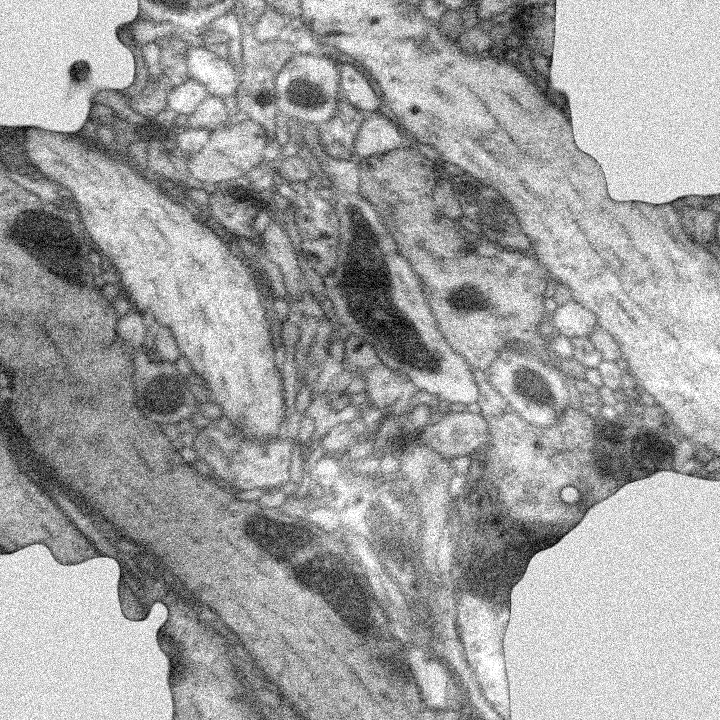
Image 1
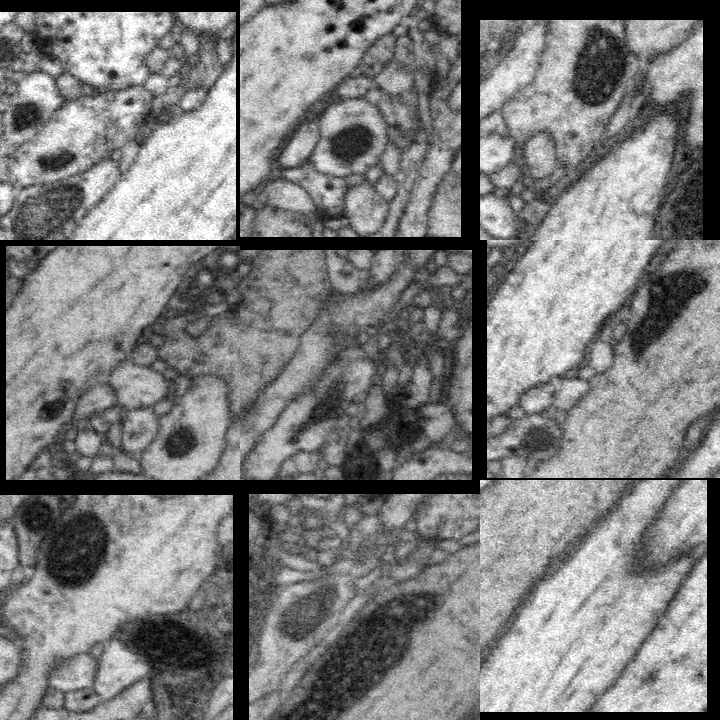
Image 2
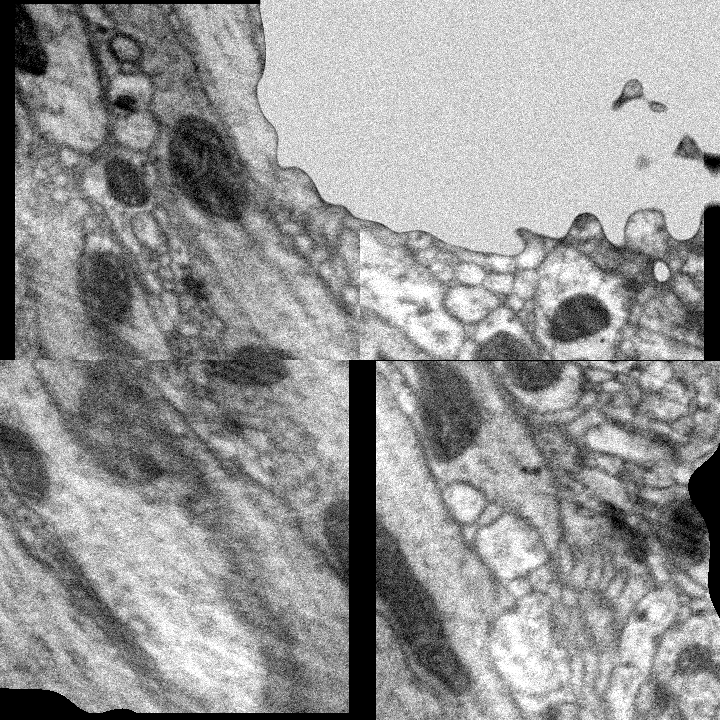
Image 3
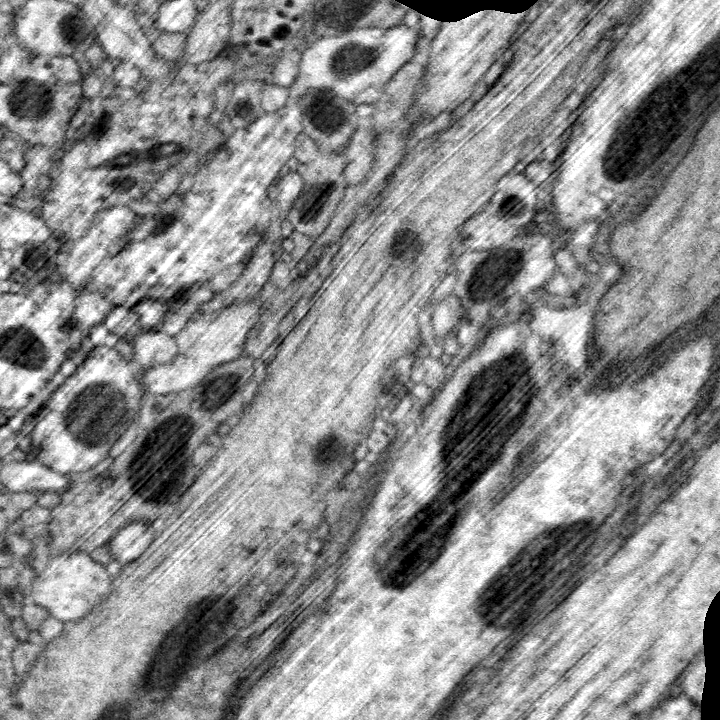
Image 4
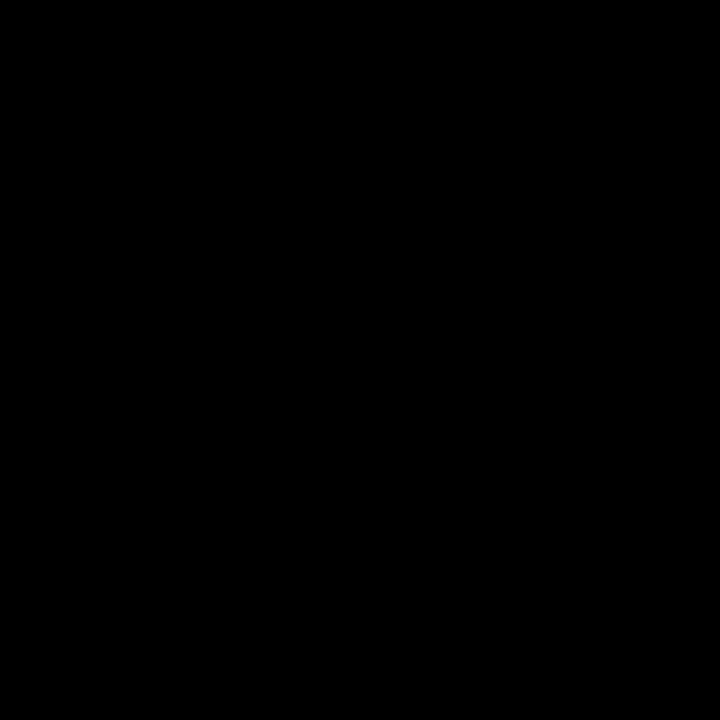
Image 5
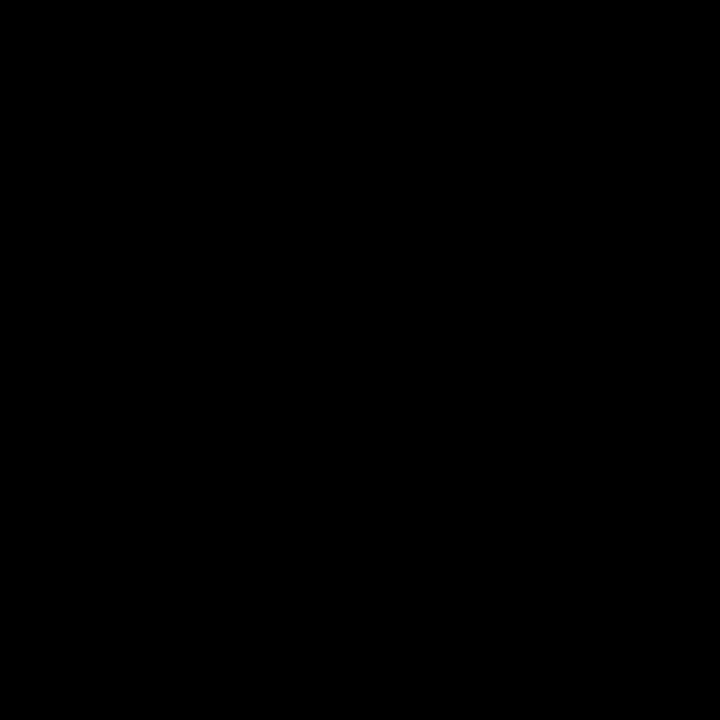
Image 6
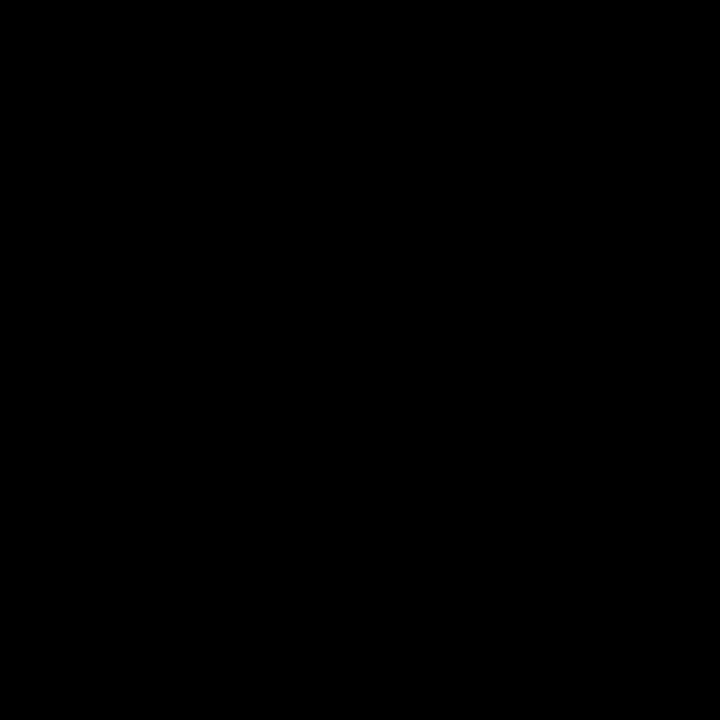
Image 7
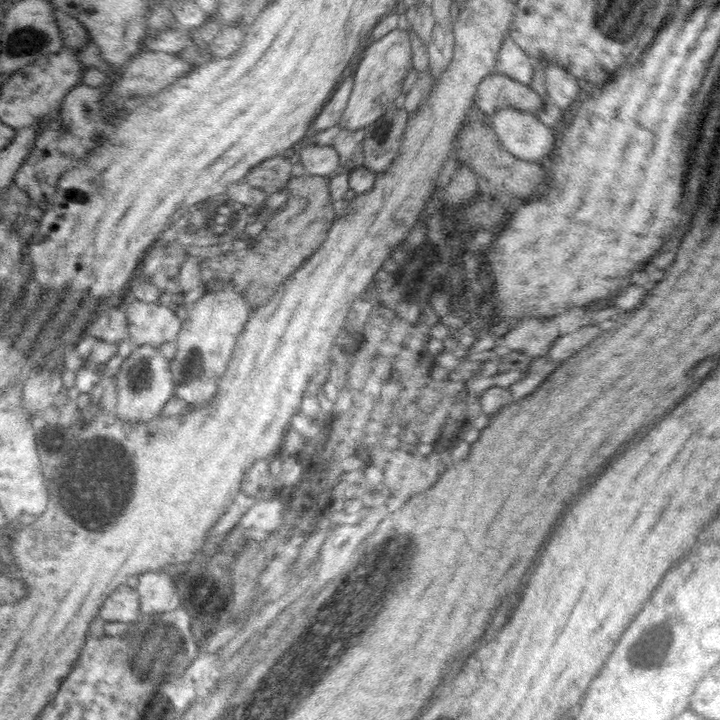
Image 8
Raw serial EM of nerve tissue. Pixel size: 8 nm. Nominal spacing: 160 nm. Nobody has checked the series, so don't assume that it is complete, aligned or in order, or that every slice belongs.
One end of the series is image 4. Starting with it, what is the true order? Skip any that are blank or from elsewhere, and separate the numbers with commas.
4, 3, 8, 2, 1

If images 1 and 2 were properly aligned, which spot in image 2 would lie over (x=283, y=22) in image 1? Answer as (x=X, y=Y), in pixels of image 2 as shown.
(x=375, y=60)

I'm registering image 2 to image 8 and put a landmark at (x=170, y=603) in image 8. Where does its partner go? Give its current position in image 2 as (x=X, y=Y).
(x=150, y=665)

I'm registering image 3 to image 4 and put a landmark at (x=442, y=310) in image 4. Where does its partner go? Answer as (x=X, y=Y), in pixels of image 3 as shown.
(x=153, y=211)

